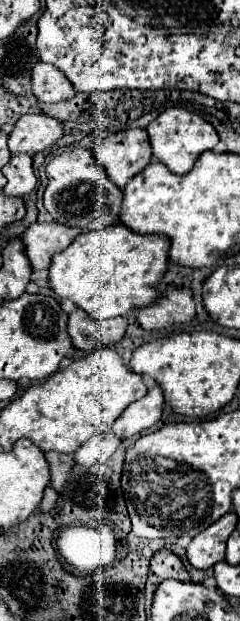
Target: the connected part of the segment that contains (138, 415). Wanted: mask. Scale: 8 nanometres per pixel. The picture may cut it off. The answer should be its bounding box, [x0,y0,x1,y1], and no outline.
[112,385,164,439]

